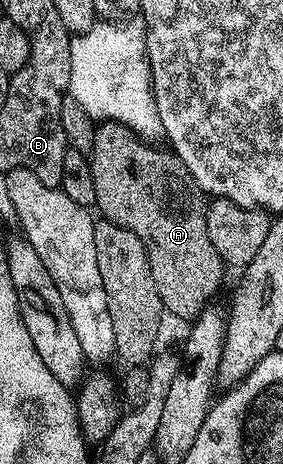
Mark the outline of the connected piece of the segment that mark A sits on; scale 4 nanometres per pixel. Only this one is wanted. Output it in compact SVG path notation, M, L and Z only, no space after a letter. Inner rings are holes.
M116 120L101 121L94 129L94 137L92 138L92 150L88 153L90 165L92 166L92 178L96 182L96 208L102 211L101 215L107 220L111 220L113 224L124 226L128 230L132 230L132 234L136 234L140 238L140 242L144 242L144 250L148 254L148 266L152 270L152 282L156 282L156 294L160 294L160 302L163 309L167 313L170 312L174 316L179 316L185 322L193 321L194 317L199 316L213 300L214 294L218 287L222 284L222 271L224 265L220 254L216 254L216 246L212 246L212 242L208 242L208 222L206 221L206 205L208 203L207 193L202 191L202 187L196 182L196 178L192 178L192 174L188 170L188 166L184 166L184 162L169 147L157 148L159 145L154 142L147 142L141 136L138 136L128 126L121 124Z

